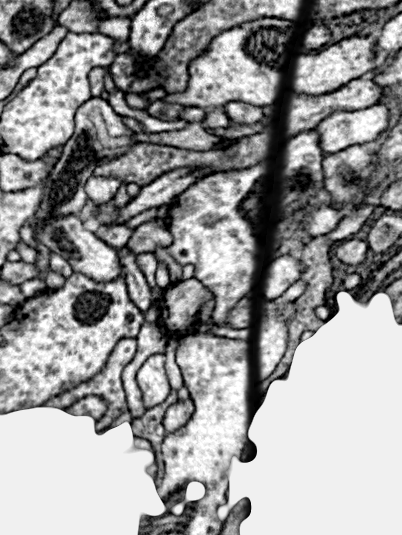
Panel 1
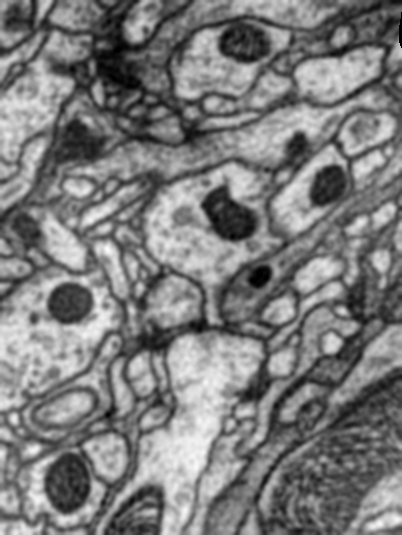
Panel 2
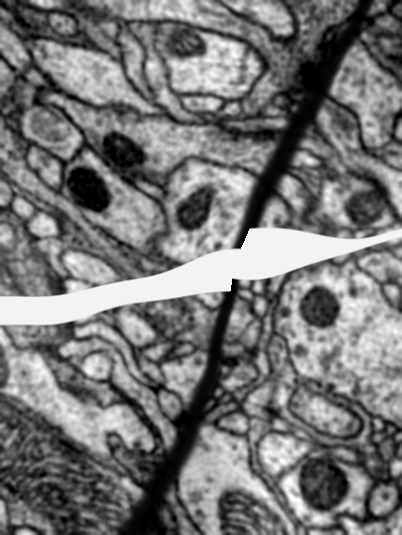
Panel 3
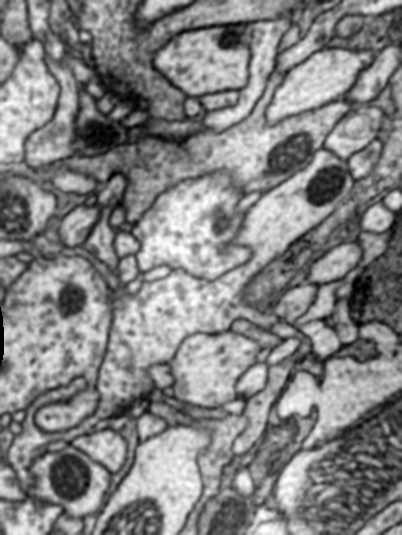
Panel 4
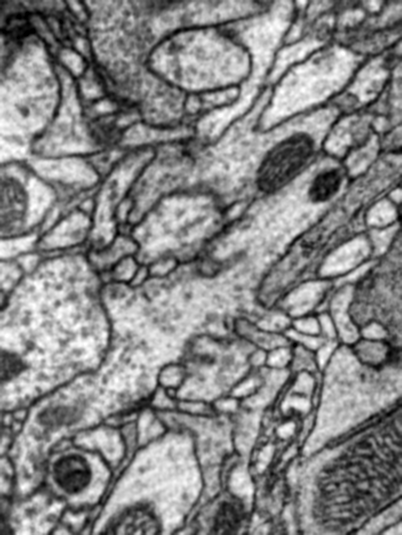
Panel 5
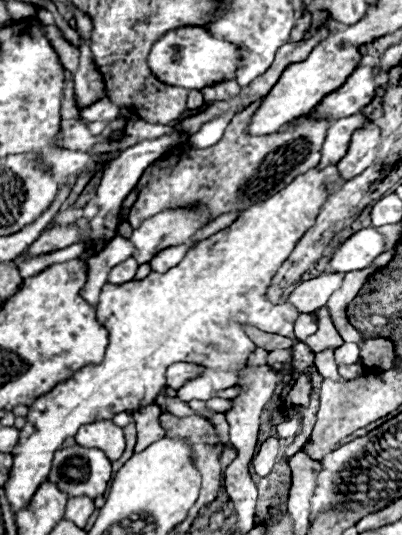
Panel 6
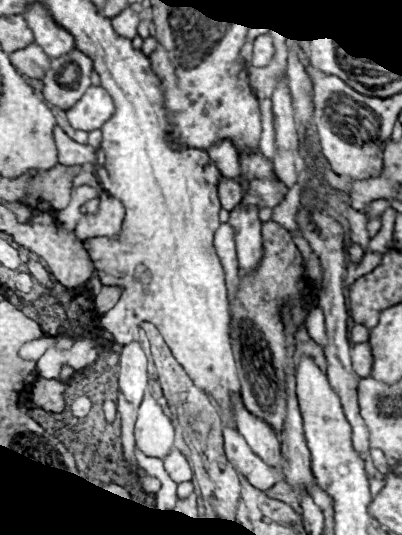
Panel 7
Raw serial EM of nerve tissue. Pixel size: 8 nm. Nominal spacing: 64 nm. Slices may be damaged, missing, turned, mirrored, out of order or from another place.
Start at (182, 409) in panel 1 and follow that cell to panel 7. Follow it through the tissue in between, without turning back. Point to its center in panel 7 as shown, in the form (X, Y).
(69, 153)

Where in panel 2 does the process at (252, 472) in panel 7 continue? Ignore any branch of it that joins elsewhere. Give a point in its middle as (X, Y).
(365, 169)

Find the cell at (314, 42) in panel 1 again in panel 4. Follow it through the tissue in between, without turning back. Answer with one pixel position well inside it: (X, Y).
(350, 25)

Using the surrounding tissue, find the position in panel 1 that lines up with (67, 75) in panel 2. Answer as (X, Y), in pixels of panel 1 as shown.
(81, 77)

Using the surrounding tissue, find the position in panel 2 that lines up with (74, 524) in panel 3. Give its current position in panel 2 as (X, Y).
(350, 498)

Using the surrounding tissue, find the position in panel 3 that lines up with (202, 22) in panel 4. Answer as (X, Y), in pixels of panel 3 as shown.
(220, 28)

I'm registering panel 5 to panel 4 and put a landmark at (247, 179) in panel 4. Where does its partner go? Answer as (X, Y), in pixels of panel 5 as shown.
(247, 179)

